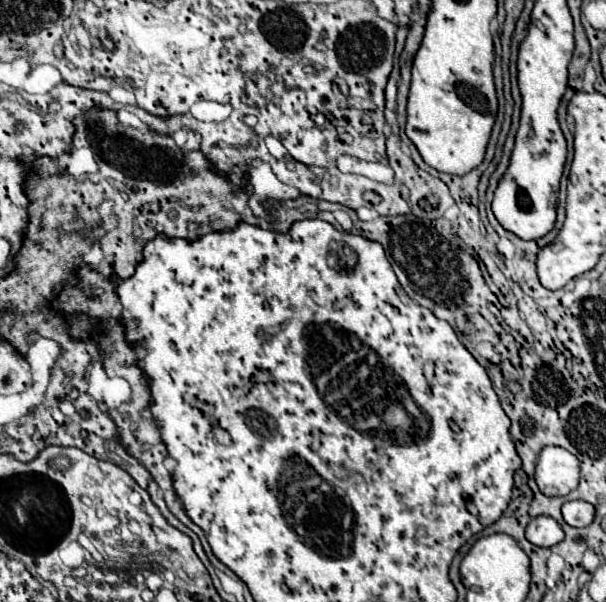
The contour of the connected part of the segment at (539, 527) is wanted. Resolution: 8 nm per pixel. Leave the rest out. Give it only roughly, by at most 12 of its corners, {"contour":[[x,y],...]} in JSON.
{"contour":[[538,516],[526,526],[526,538],[552,548],[564,530],[550,516]]}

